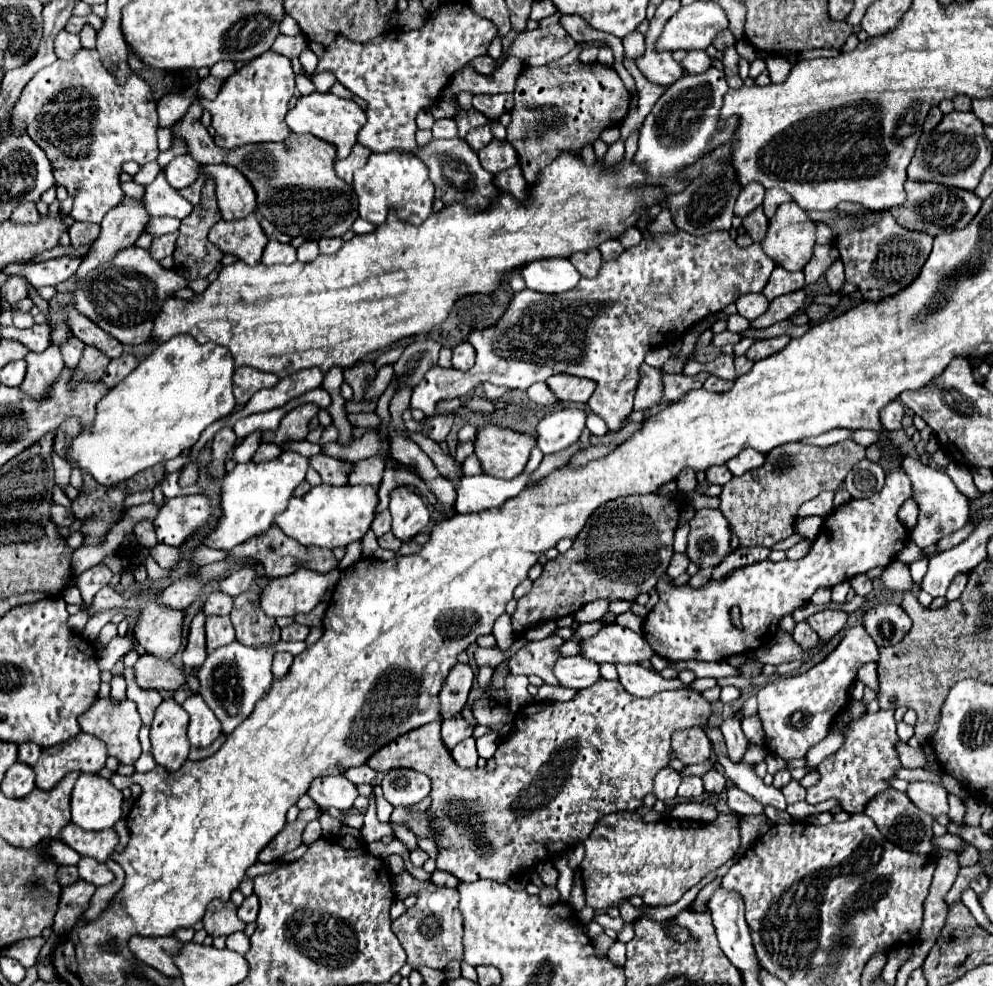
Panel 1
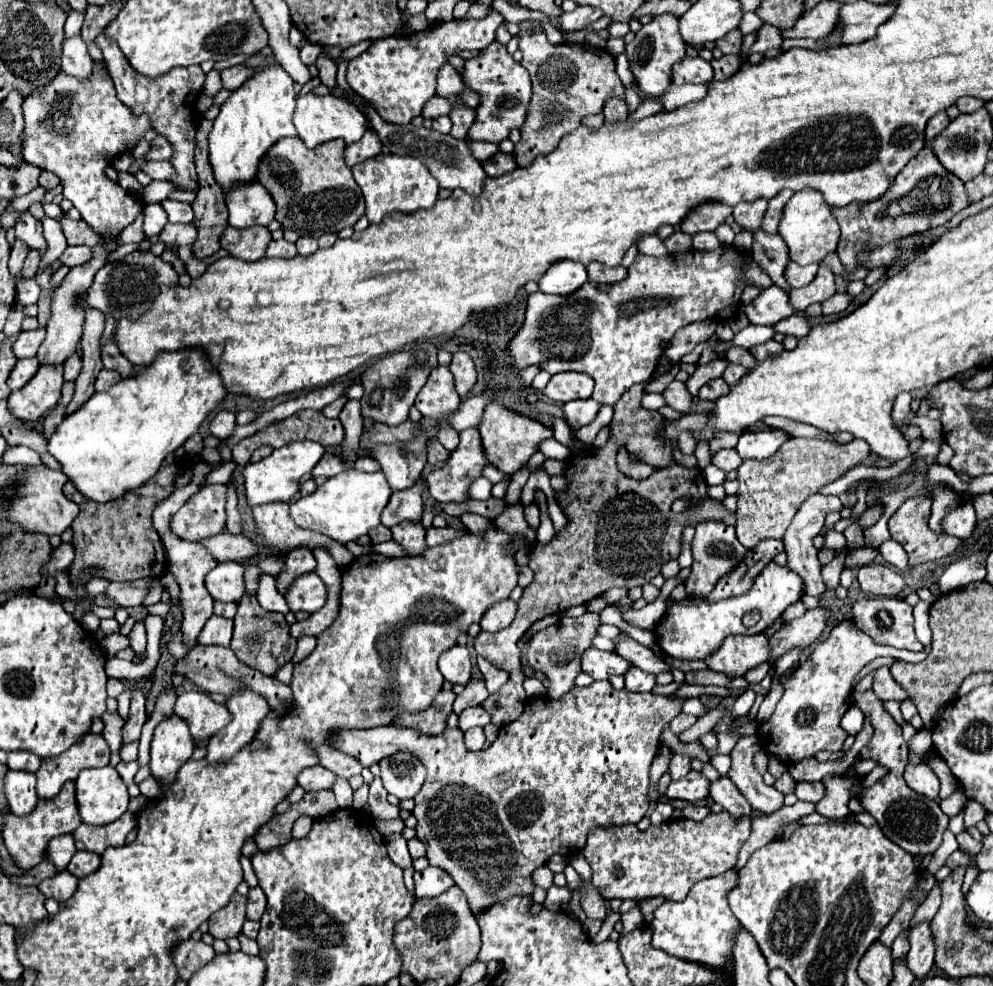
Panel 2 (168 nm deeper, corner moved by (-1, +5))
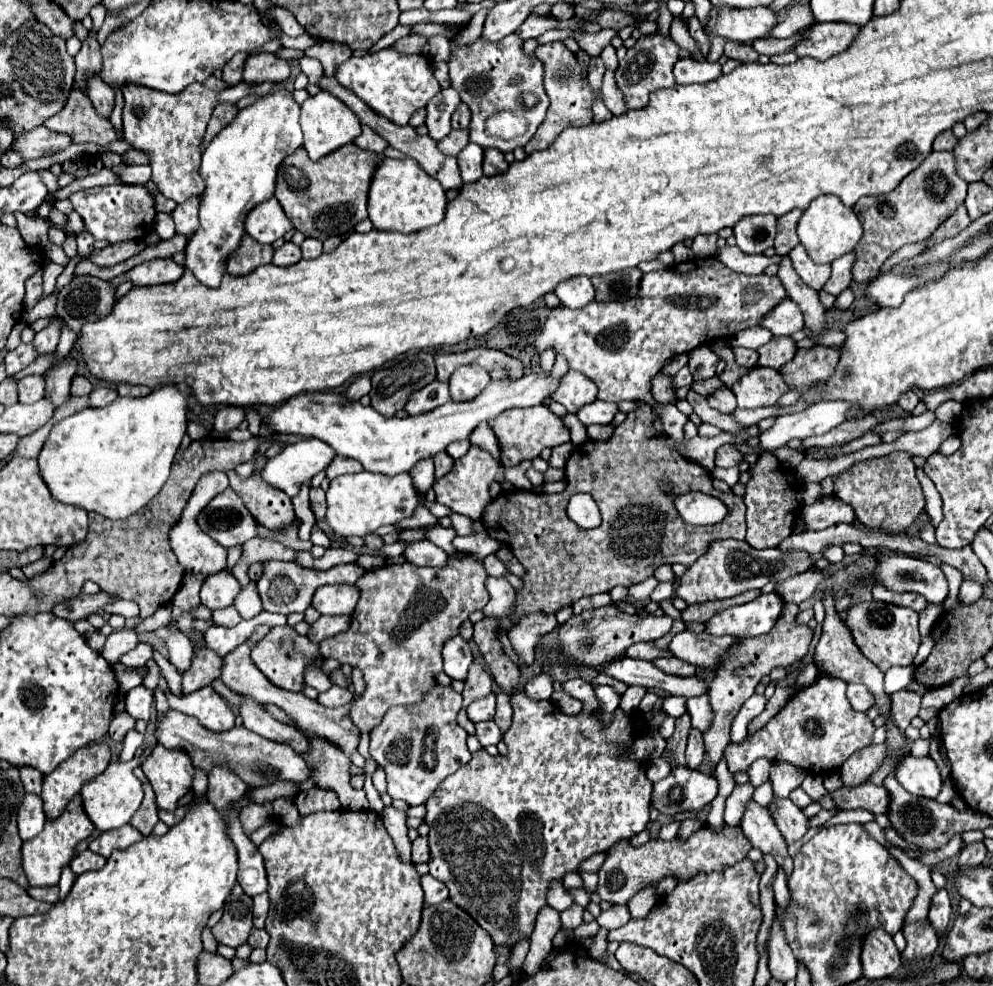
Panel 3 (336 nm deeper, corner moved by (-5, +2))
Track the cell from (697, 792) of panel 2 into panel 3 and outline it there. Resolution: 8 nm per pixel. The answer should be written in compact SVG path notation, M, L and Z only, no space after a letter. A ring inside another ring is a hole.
M679 767L675 771L671 771L663 781L653 785L653 805L661 811L661 813L669 813L675 815L677 809L681 811L697 811L705 805L709 805L717 795L717 779L709 773L701 773L701 771L691 771L687 767Z

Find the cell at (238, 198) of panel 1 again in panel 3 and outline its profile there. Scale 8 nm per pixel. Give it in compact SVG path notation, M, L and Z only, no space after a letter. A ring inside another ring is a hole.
M275 197L259 203L245 217L245 233L259 243L273 243L291 229L291 221Z

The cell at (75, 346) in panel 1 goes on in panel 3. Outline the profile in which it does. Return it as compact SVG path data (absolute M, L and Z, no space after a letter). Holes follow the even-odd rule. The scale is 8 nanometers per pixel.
M75 375L71 381L71 395L87 395L93 391L93 385L87 377L83 375Z

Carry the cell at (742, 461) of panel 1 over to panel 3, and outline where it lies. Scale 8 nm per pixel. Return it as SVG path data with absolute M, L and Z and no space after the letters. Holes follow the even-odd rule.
M823 401L801 413L781 415L775 419L771 429L759 435L759 447L763 451L777 451L793 439L825 435L829 429L845 421L843 413L847 413L847 405L843 405L843 401Z

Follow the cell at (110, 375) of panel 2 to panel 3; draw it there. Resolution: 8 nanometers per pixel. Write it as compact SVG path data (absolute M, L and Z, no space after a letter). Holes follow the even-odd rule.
M97 387L97 389L91 391L89 405L91 407L103 407L103 405L109 405L115 397L117 397L117 393L113 389L109 389L109 387Z

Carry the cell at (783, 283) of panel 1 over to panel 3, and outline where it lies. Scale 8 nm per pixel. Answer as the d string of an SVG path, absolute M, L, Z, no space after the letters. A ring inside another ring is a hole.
M797 245L797 247L789 253L789 257L791 257L791 261L793 261L793 267L795 267L797 275L803 279L803 283L809 285L809 287L815 289L815 291L819 291L819 289L823 287L823 283L825 283L825 281L829 279L829 275L831 275L831 267L829 267L829 265L815 265L815 263L807 257L807 253L805 253L805 249L803 249L801 245Z

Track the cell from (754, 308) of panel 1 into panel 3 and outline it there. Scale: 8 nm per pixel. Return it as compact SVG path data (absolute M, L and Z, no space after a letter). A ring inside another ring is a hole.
M783 299L763 317L759 325L769 329L773 335L791 335L803 329L803 313L791 299Z

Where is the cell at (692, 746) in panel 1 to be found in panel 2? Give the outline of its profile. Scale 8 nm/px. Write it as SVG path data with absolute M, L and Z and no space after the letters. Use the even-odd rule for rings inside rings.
M679 714L679 716L675 716L675 718L671 720L671 730L673 730L675 734L679 734L679 732L687 730L689 726L693 726L695 722L697 722L697 716L687 716L687 714Z

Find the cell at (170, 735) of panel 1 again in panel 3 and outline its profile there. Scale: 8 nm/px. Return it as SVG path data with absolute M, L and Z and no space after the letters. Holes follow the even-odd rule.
M155 745L151 757L141 765L153 785L157 807L173 811L177 801L191 789L193 763L183 749L167 749Z

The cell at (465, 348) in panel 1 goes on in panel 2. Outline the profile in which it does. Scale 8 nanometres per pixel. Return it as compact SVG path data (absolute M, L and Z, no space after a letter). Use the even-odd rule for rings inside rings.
M455 352L453 354L453 362L449 364L449 370L455 376L457 394L461 398L465 398L465 394L469 394L469 390L477 382L477 370L475 370L473 360L465 352Z

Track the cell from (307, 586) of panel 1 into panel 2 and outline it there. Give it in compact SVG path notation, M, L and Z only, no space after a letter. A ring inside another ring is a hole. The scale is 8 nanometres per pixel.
M317 574L299 576L285 594L285 600L293 612L305 610L309 614L321 610L327 602L327 588Z

